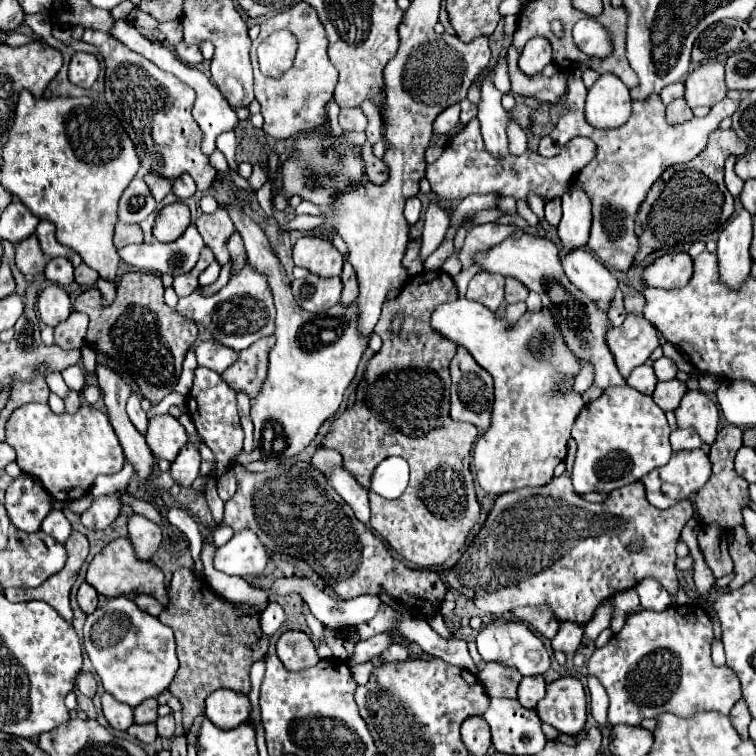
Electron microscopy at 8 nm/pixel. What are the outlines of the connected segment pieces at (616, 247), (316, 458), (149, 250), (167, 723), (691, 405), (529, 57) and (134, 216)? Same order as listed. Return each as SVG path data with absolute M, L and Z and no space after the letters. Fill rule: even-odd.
M575 69L569 73L569 87L567 99L561 109L561 117L553 131L539 141L539 153L543 157L555 157L563 143L571 141L573 137L589 137L597 145L597 157L575 175L573 187L579 187L591 199L593 211L593 225L589 237L589 249L609 267L617 271L627 271L633 263L637 253L637 235L635 235L635 217L641 201L645 201L651 185L661 177L661 173L669 165L685 163L697 157L707 147L707 137L711 131L719 127L725 117L731 117L739 103L725 97L703 119L689 119L685 123L671 125L665 117L665 105L659 97L649 97L645 101L633 101L633 113L629 121L611 131L599 131L585 121L585 85L581 79L581 71Z
M319 447L319 449L315 451L315 455L313 455L313 465L315 465L315 467L321 467L321 469L323 469L323 475L329 479L331 469L341 465L341 455L339 455L337 451Z
M189 225L189 229L171 243L139 243L139 245L127 245L119 249L119 257L131 265L135 271L151 271L151 273L169 273L173 277L189 273L197 259L201 249L205 247L201 235L195 225Z
M173 715L159 717L159 719L155 721L155 725L157 725L159 737L173 737L173 733L175 733L175 719L173 719Z
M687 391L681 405L675 409L677 427L693 427L703 443L713 443L717 437L719 409L703 391Z
M533 37L519 57L519 69L525 75L537 75L549 63L551 63L551 45L545 37Z
M135 177L129 187L125 189L121 203L119 203L119 221L123 223L139 223L149 213L157 209L155 197L149 193L149 187L143 179Z

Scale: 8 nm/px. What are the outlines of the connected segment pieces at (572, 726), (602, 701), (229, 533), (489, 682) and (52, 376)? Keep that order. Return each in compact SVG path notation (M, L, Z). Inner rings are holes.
M561 677L547 685L547 695L535 707L543 723L553 725L559 733L577 735L587 723L587 697L575 677Z
M589 677L589 695L591 695L591 715L599 725L607 725L607 693L603 685L595 679Z
M221 526L216 528L212 533L212 543L216 547L225 545L234 535L232 528L228 526Z
M485 663L485 667L479 673L479 679L485 685L489 697L507 697L507 699L517 699L517 687L521 677L523 675L517 673L517 669L507 669L497 663Z
M49 371L49 373L45 375L45 379L47 379L51 391L53 391L57 397L63 397L63 399L65 399L65 397L69 395L69 387L65 385L61 373L53 373L53 371Z

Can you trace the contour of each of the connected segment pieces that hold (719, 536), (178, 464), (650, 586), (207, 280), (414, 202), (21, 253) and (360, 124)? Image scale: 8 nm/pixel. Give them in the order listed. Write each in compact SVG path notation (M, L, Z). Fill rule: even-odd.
M705 525L699 533L699 549L705 557L705 563L713 571L713 575L725 577L733 571L733 561L727 551L727 539L725 533L717 525Z
M185 445L177 459L171 463L171 475L177 485L181 487L191 487L191 483L199 475L199 465L201 465L201 455L197 453L195 445Z
M647 577L645 581L639 581L635 585L635 591L641 599L641 607L643 609L653 609L653 611L663 611L671 605L671 597L669 593L661 587L659 581Z
M213 261L213 263L211 263L211 265L201 273L201 277L199 277L199 285L201 285L201 287L211 285L211 283L219 277L219 271L221 271L219 263L217 263L217 261Z
M413 197L405 203L405 221L407 221L407 225L413 227L419 221L419 215L421 215L421 201L417 197Z
M31 235L31 237L23 239L21 243L17 243L15 263L17 263L17 269L23 275L29 275L29 277L35 277L45 269L47 259L41 253L41 247L39 247L39 241L37 241L35 235Z
M359 107L353 109L341 109L339 113L339 125L343 131L365 131L367 127L367 117Z

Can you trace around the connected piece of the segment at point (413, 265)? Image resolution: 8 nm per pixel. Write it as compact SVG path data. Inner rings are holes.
M421 237L419 239L411 239L403 257L403 267L409 273L409 277L415 277L417 273L423 271L423 263L419 261L419 249L421 249Z

